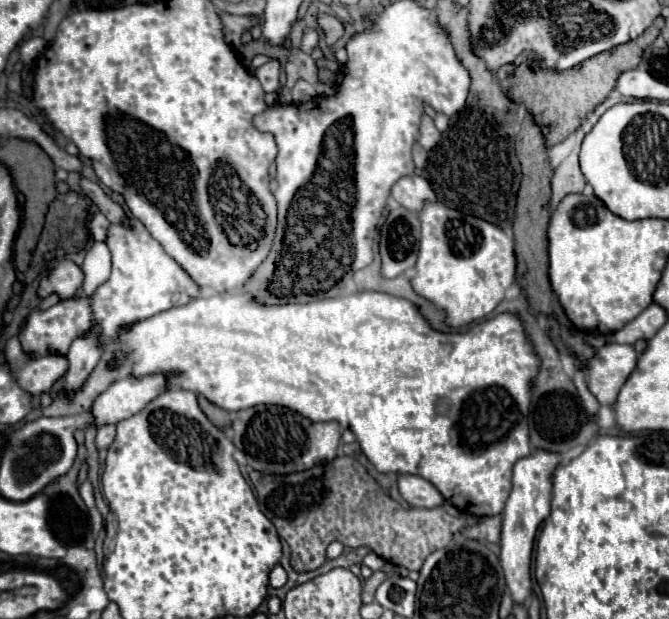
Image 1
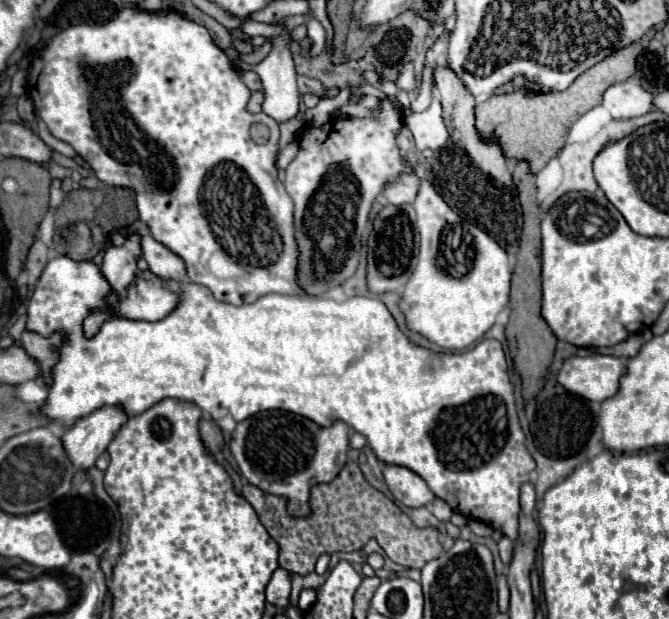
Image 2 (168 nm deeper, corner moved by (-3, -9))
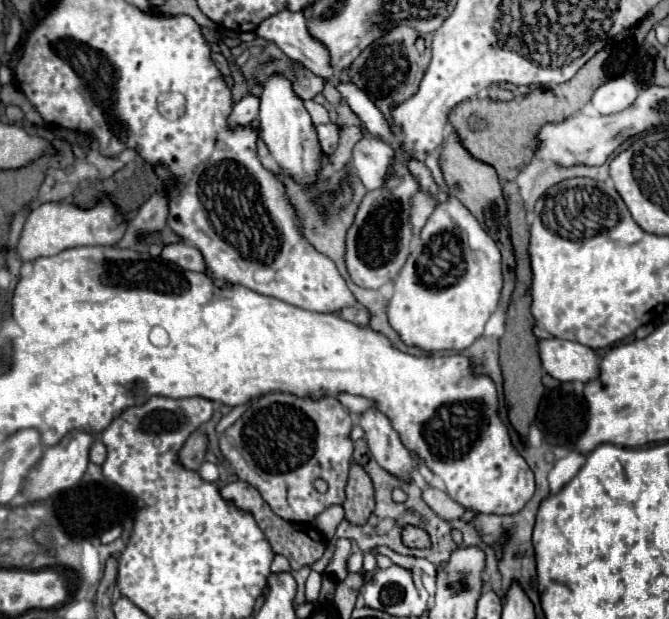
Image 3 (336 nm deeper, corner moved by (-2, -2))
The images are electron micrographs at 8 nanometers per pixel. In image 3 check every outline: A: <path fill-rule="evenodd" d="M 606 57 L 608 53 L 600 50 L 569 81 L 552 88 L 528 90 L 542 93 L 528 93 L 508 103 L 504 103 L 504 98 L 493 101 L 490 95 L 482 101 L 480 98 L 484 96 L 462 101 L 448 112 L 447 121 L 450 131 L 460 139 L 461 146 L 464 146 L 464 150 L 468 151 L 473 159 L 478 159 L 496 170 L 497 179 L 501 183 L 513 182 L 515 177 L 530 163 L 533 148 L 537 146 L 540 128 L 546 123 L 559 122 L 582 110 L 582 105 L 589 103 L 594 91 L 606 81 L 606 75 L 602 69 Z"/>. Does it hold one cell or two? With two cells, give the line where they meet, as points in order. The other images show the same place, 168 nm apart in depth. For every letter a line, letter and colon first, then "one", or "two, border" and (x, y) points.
A: one

